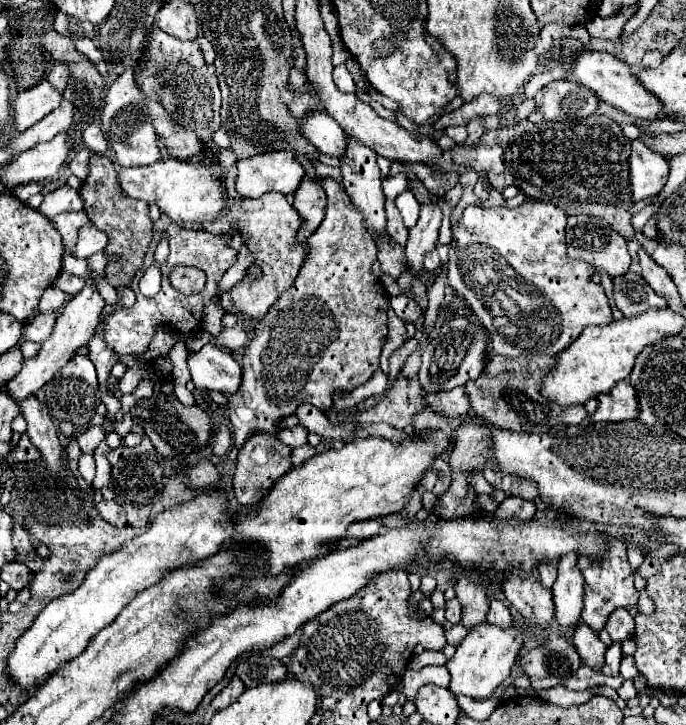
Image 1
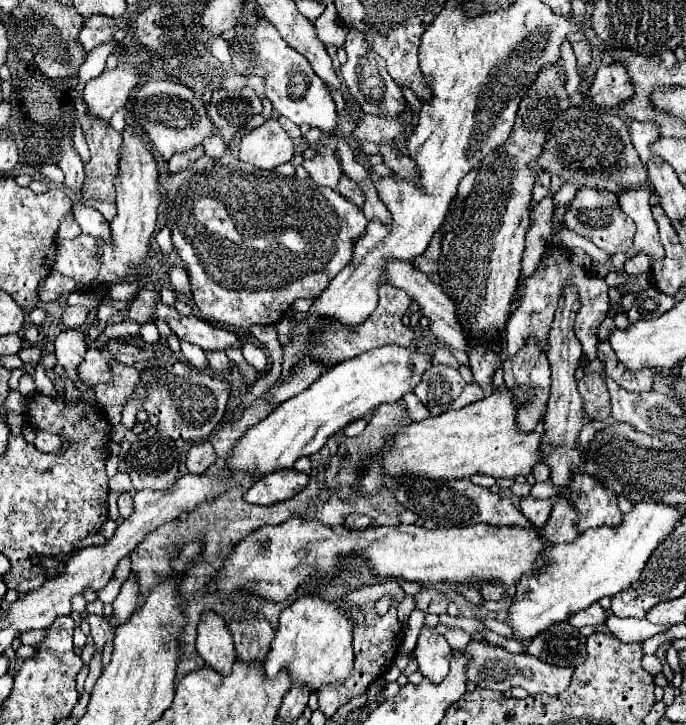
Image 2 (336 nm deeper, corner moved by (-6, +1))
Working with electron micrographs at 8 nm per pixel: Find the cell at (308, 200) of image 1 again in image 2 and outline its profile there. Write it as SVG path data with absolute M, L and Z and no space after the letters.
M327 144L319 146L317 156L313 160L305 160L303 168L309 172L309 176L313 178L315 184L327 186L327 188L333 188L333 190L337 188L339 178L343 176L339 158L335 156L335 152Z

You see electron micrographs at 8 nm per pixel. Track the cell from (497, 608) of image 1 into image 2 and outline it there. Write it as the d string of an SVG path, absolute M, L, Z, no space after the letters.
M485 582L481 586L481 596L485 600L501 600L505 596L505 588L501 584L495 584L495 582Z

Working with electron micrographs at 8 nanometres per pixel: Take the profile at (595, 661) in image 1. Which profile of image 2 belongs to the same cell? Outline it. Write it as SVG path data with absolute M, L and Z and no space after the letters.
M599 604L589 606L587 610L581 610L579 614L573 614L569 618L569 622L575 628L583 628L583 626L603 626L605 620L607 620L607 612Z

